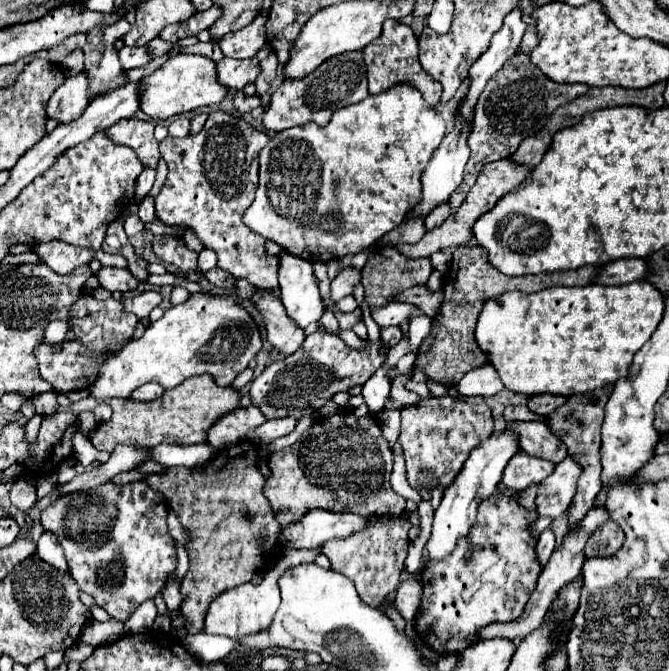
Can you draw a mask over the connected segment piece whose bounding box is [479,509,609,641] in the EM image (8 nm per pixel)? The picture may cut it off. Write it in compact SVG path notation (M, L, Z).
M591 509L591 511L587 513L585 521L581 521L581 529L569 529L569 533L567 533L565 543L561 545L561 549L557 549L557 551L553 553L553 557L549 559L549 563L545 565L545 569L543 569L543 573L541 573L541 577L539 577L537 589L533 591L533 597L529 599L529 605L525 605L525 613L523 613L517 621L513 621L513 623L487 625L485 629L479 631L479 639L505 637L505 639L513 641L515 637L517 637L517 639L523 639L523 637L527 637L533 629L537 629L537 627L543 623L543 619L545 619L547 611L551 609L553 601L557 599L559 591L561 591L565 585L569 585L571 581L575 581L575 577L581 573L581 565L583 565L583 561L585 561L583 547L585 547L585 541L589 539L589 533L593 533L595 529L599 529L607 519L609 519L609 515L605 513L605 509Z

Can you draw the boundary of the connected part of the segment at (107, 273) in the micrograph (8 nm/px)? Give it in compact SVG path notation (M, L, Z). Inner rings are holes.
M101 267L97 273L93 273L99 281L99 285L107 291L129 291L137 289L137 279L129 275L129 269L117 269L117 267Z

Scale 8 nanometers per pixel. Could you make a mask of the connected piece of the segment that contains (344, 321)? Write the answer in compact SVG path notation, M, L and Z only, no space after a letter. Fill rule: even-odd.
M331 305L329 307L335 315L337 315L337 319L339 319L339 325L341 325L341 329L351 329L353 327L353 323L357 323L357 321L361 321L363 317L361 317L361 311L359 309L355 309L353 313L341 313L335 305Z

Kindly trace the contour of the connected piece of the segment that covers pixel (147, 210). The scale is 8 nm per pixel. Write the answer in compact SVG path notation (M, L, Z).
M145 197L139 201L139 211L137 215L141 217L143 223L149 223L155 217L155 205L153 205L153 197Z

